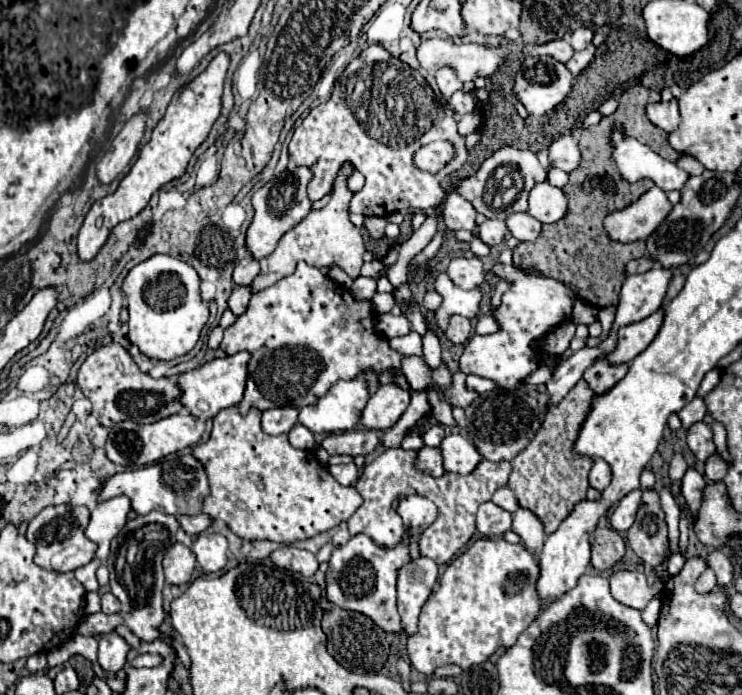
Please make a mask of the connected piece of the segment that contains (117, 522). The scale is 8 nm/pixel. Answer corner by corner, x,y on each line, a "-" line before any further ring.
116,496
110,500
100,502
94,512
90,514
90,524
86,528
86,536
98,544
96,558
106,560
110,552
110,540
124,528
128,522
132,506
126,496

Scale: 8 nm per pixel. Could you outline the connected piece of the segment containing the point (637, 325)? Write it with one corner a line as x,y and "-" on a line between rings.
656,310
654,314
650,314
648,318
622,326
618,330
618,342
616,348
604,356
604,360
608,360
610,364
628,364
632,362
642,350
648,348
648,344
654,340
654,336
658,334
658,326
662,326
662,314
664,310

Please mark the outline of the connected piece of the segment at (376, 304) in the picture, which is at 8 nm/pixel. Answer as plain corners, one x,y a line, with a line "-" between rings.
374,294
374,298
372,298
372,308
374,308
376,314
390,312
392,306
394,306
394,296
392,296
392,294

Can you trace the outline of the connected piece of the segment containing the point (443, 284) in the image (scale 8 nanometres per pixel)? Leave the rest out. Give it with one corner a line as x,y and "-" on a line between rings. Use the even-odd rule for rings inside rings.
440,272
434,282
434,290
442,296
440,308
434,312
434,324
436,332
446,332
448,322
454,314
468,318
470,322
476,322
480,314
480,302
482,302
482,288
474,290
462,290
458,288
446,272

